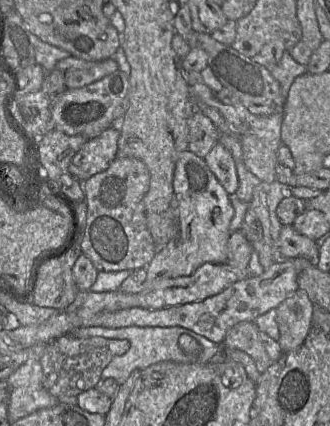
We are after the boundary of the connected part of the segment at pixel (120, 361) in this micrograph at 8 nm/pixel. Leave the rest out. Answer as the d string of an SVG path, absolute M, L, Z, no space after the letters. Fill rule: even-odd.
M81 327L68 334L79 339L102 337L106 339L126 340L129 343L128 350L123 355L114 356L101 373L101 379L112 378L119 386L125 383L134 371L141 371L158 362L171 361L177 363L206 364L216 353L219 346L207 338L183 327ZM183 334L193 337L201 344L202 353L199 356L187 355L180 349L178 339Z

